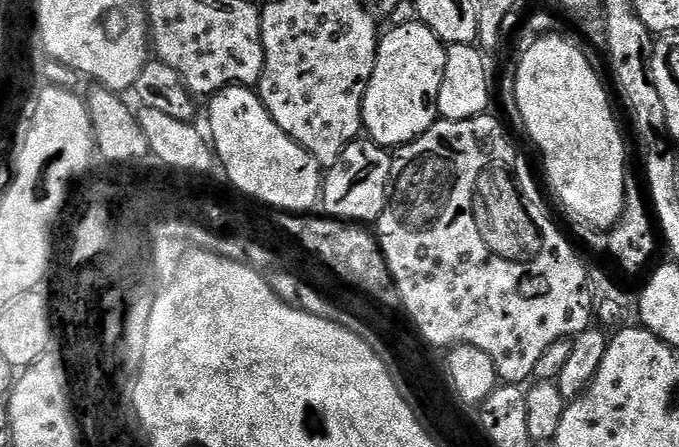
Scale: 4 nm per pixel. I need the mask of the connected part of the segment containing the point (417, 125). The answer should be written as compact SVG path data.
M413 22L411 24L397 24L389 27L389 32L379 37L376 45L376 61L374 74L368 83L364 95L364 123L363 131L375 144L385 150L395 150L402 144L417 140L430 126L436 123L438 113L438 90L442 90L442 74L446 70L446 54L448 49L443 40L437 38L434 30L426 25Z

